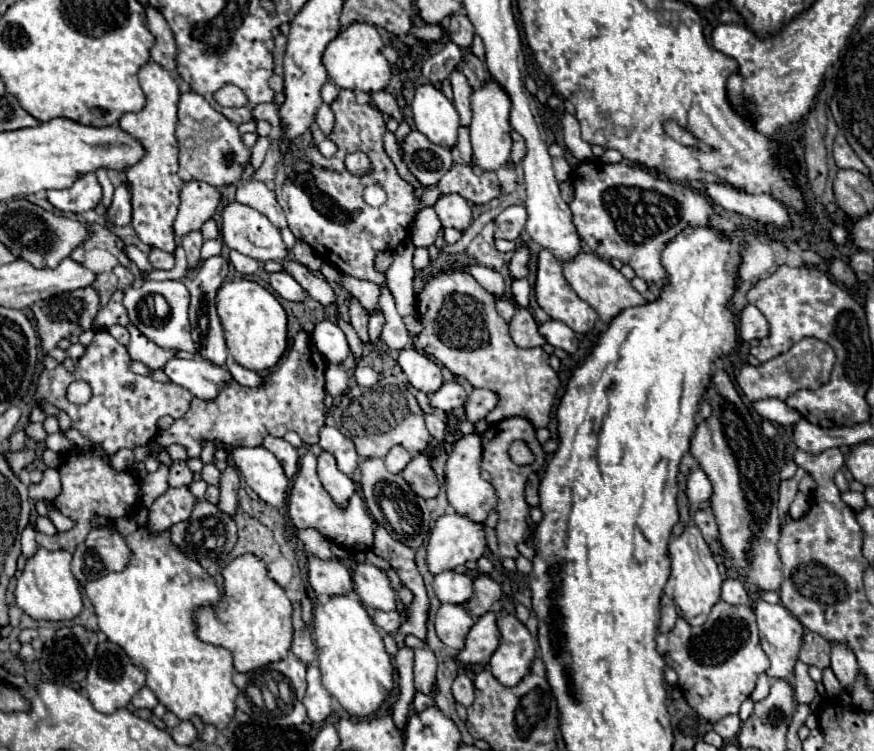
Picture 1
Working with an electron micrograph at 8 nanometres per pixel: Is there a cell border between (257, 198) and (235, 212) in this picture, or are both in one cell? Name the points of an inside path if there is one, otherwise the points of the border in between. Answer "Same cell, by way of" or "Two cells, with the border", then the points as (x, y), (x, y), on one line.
Two cells, with the border (236, 201), (254, 208), (254, 210), (266, 216), (282, 232)

